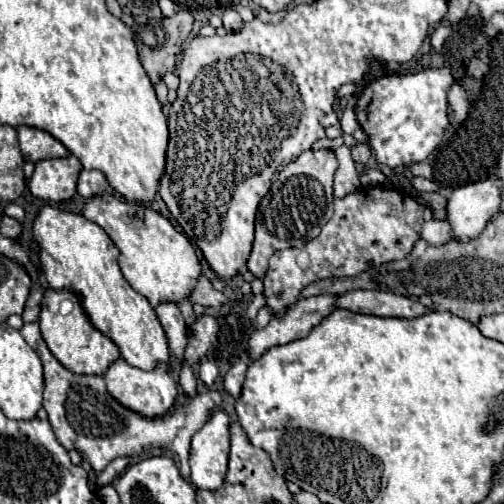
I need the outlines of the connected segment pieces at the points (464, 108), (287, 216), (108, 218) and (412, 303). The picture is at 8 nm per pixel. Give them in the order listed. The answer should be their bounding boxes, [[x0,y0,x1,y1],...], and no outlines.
[[449,83,469,121],[247,149,337,279],[83,195,201,307],[335,291,429,317]]

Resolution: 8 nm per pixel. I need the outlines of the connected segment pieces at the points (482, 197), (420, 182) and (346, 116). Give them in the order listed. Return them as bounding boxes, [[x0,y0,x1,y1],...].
[[447,175,501,241],[413,177,439,192],[341,109,359,133]]

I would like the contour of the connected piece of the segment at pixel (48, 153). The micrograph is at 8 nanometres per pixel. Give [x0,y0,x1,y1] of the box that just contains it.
[17,127,67,163]

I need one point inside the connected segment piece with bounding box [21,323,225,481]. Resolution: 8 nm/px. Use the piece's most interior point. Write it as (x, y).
(83, 415)

